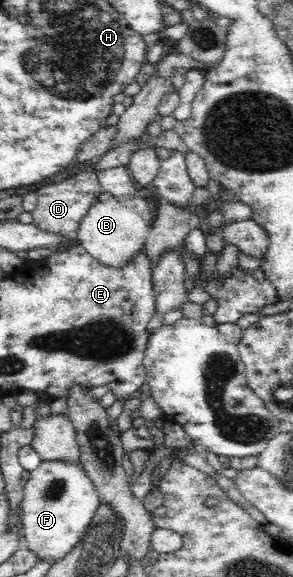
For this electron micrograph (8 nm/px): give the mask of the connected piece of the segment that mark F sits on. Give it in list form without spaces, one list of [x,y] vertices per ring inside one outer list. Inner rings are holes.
[[[41,461],[41,464],[30,472],[30,477],[24,485],[22,505],[23,536],[25,548],[33,551],[39,560],[60,561],[79,542],[81,536],[88,530],[96,510],[101,505],[97,489],[79,463],[71,461]]]

